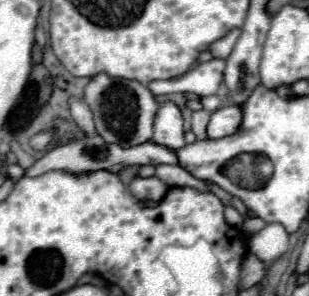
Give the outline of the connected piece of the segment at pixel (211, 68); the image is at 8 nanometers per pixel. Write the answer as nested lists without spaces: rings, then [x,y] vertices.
[[[213,58],[211,62],[199,64],[181,78],[173,80],[155,80],[149,84],[149,90],[155,96],[161,94],[173,94],[173,92],[191,92],[197,96],[211,96],[217,92],[221,80],[223,80],[223,70],[225,62]]]

